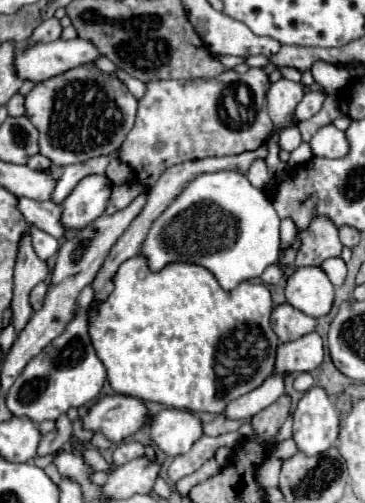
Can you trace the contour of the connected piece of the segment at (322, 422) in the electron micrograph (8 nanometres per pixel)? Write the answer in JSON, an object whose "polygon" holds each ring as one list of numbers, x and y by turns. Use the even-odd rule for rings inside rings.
{"polygon":[[311,387,293,411,293,439,305,455,319,455,335,445,341,415,323,387]]}

